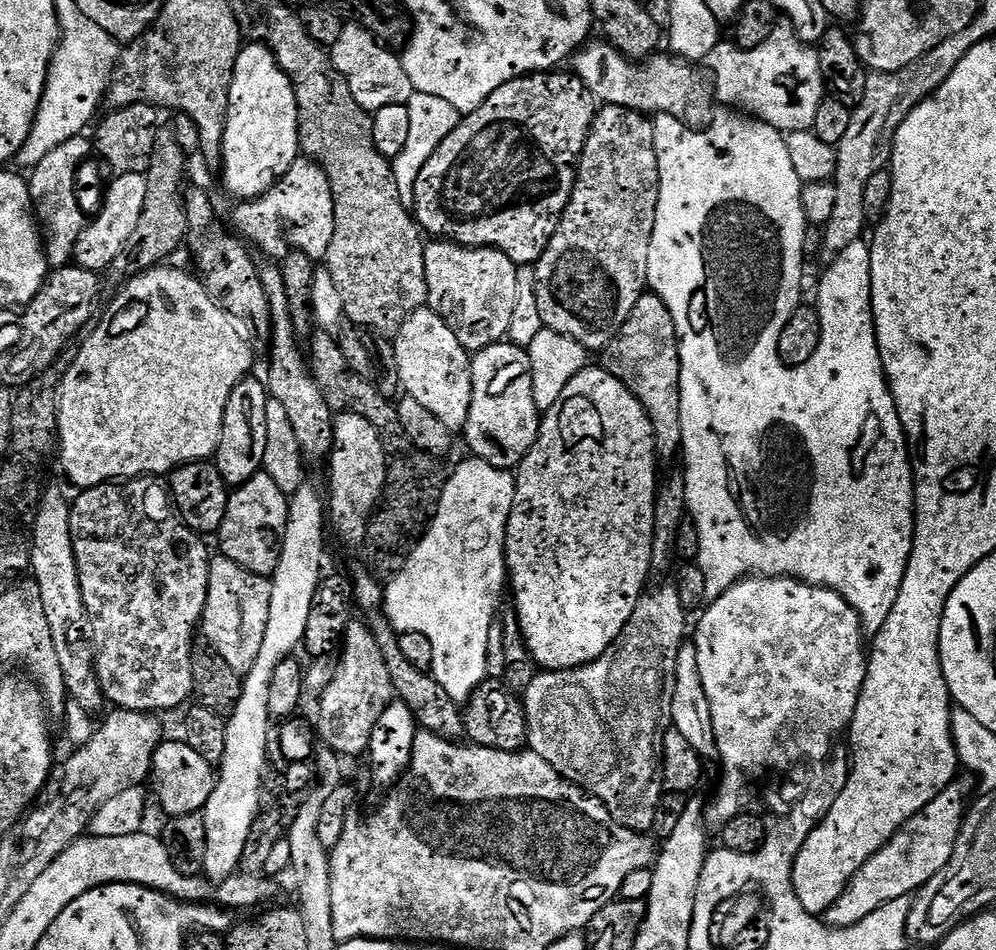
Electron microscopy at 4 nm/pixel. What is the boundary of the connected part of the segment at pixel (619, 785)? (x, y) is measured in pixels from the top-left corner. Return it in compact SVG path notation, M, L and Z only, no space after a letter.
M675 587L651 592L641 596L622 634L618 634L615 642L597 660L580 668L537 671L534 682L530 682L522 694L528 719L527 747L550 762L550 766L554 766L565 780L601 800L619 824L645 834L651 833L654 810L658 810L662 795L662 780L658 775L658 741L665 727L664 720L666 724L672 714L676 663L680 647L686 642L686 613L682 602L678 602Z

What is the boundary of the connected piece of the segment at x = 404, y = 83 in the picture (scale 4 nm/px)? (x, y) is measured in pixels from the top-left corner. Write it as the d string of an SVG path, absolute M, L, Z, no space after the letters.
M345 23L342 38L330 49L330 63L337 76L348 85L350 94L361 108L375 114L382 106L407 104L411 98L412 83L406 78L401 57L389 50L361 24Z

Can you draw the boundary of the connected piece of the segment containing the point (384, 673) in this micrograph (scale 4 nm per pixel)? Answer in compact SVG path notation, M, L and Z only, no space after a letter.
M353 619L343 632L342 647L338 656L341 656L340 669L328 681L328 687L319 693L320 713L314 717L314 728L322 741L323 747L329 748L341 758L348 756L364 756L370 746L370 738L374 734L374 726L378 726L378 718L394 703L394 691L389 671L386 670L385 659L374 640L374 634L368 629L363 619Z

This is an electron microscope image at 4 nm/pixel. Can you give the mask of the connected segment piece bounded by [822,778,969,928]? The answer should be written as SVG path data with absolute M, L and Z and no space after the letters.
M963 778L949 782L946 790L934 798L934 802L906 821L894 838L890 838L890 842L886 842L886 846L882 846L882 850L878 850L878 854L874 854L874 858L870 858L870 862L866 862L866 866L854 874L848 883L848 890L823 913L824 923L830 928L849 928L862 922L862 918L874 914L874 910L880 906L893 902L894 898L919 892L922 885L930 882L930 878L934 878L934 874L938 874L938 870L950 862L960 827L964 824L966 805L969 803L967 800L967 782Z

